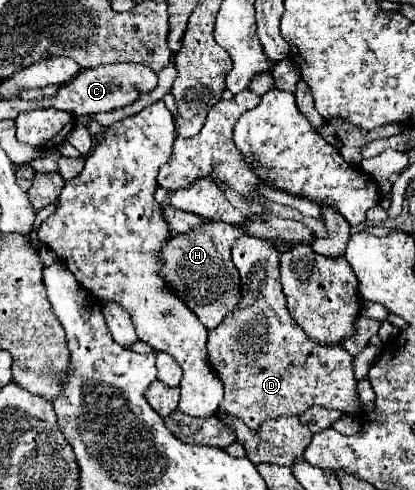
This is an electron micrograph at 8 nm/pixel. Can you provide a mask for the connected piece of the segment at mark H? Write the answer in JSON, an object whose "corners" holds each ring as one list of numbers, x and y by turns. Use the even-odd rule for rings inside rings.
{"corners":[[246,218,244,222,240,224,226,224,224,220,206,220,202,222,198,228,194,228,194,232,188,232,188,234,176,234,172,236,164,246,162,246,162,252,158,252,158,258,162,260,162,268,160,268,160,276,164,280,168,280,168,288,172,288,172,292,176,296,182,296,182,302,188,304,188,308,198,316,198,320,208,328,212,330,214,324,220,324,222,318,226,314,230,314,238,300,240,300,240,276,238,276,238,270,236,266,232,264,232,258,230,258,230,248,232,244,246,234,246,224,248,224,250,218]]}

